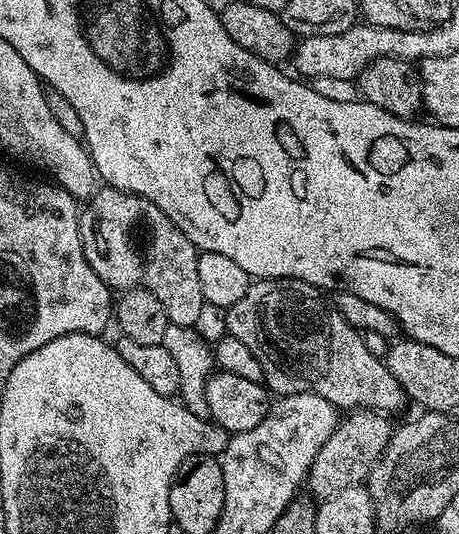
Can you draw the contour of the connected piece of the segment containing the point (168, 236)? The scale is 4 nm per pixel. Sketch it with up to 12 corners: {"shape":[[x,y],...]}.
{"shape":[[97,189],[82,248],[113,291],[148,290],[169,323],[206,305],[196,245],[150,200]]}

